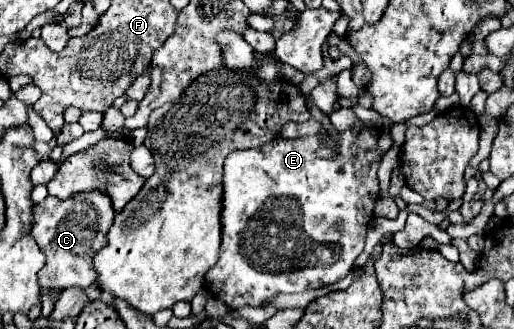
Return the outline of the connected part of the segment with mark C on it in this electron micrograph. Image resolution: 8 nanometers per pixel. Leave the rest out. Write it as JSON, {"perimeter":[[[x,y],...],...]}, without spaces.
{"perimeter":[[[100,191],[74,193],[68,199],[58,199],[48,195],[42,203],[34,207],[34,229],[32,237],[46,255],[46,265],[38,273],[40,289],[66,289],[82,287],[86,289],[96,281],[94,255],[106,245],[106,235],[114,221],[112,201]]]}

